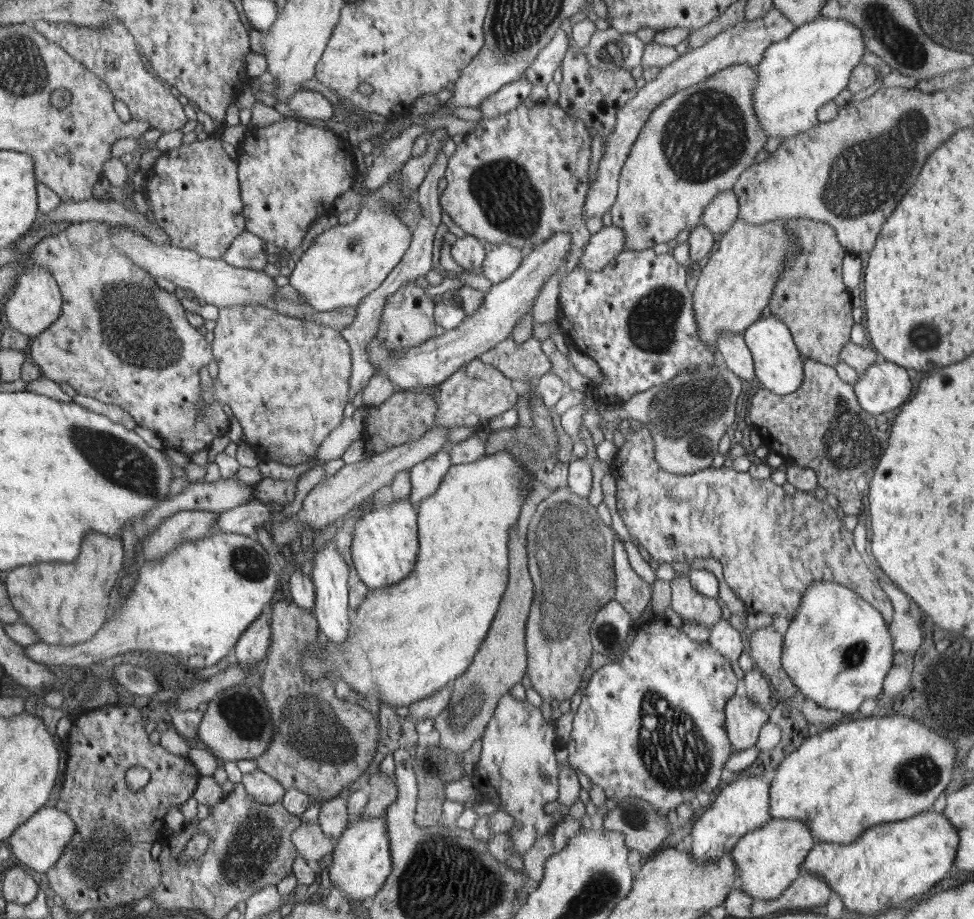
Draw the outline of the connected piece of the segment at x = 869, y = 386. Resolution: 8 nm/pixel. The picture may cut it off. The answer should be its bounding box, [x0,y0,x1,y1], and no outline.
[853,359,912,416]

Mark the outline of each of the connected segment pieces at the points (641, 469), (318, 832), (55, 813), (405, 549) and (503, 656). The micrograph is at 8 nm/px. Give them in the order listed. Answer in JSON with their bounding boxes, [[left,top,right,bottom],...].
[[610,426,894,625],[291,821,333,866],[9,804,76,875],[352,499,419,589],[433,524,533,756]]

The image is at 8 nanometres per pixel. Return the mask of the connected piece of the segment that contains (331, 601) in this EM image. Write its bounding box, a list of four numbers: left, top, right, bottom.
[312,538,351,644]

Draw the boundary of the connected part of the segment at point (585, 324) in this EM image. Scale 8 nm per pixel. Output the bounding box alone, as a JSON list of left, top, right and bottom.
[555,248,721,403]

